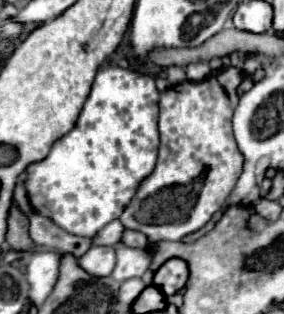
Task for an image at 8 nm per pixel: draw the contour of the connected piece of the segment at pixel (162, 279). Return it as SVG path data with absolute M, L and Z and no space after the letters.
M168 259L156 273L154 273L154 285L164 295L174 295L186 285L188 279L188 265L182 259Z

